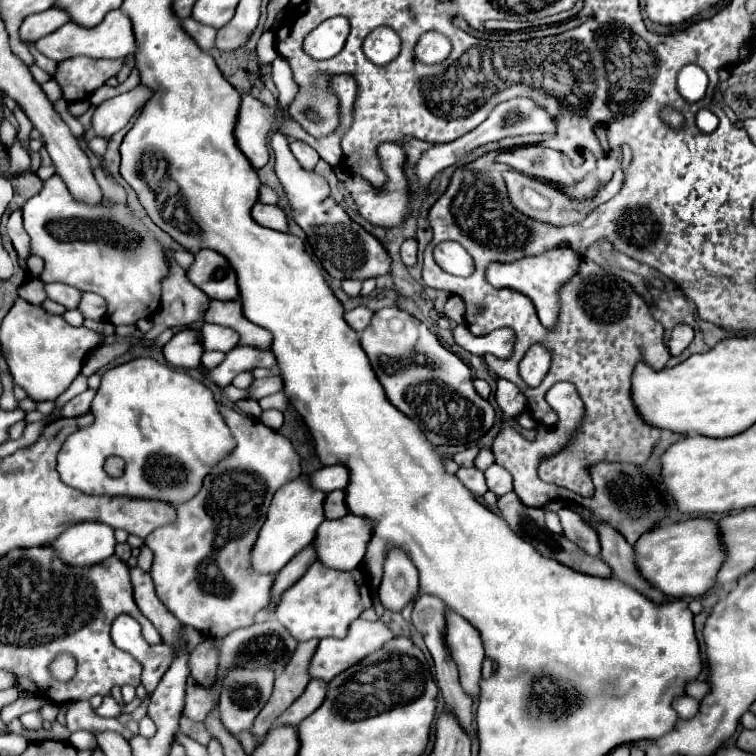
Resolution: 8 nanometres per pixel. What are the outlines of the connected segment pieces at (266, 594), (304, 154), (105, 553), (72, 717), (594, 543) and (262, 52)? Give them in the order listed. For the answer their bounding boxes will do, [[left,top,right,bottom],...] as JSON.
[[146,405,302,639],[290,141,318,169],[44,523,114,567],[66,701,132,739],[558,509,600,555],[256,31,278,67]]

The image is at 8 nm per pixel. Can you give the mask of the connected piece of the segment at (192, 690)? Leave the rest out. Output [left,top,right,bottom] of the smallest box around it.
[184,679,216,721]

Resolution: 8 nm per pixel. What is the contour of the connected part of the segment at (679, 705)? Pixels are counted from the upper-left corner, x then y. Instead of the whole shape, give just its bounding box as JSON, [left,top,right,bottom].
[672,695,700,719]

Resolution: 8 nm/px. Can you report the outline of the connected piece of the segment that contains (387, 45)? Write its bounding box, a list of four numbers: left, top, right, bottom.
[364,27,400,65]

